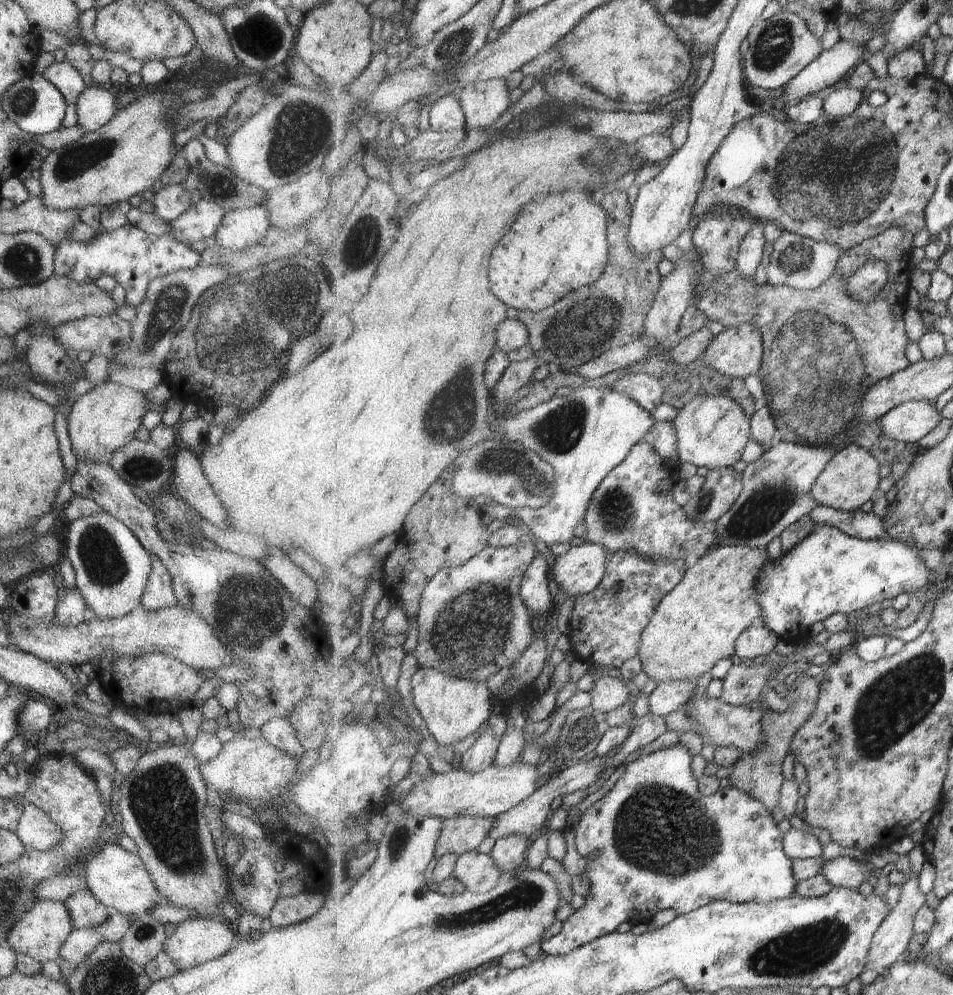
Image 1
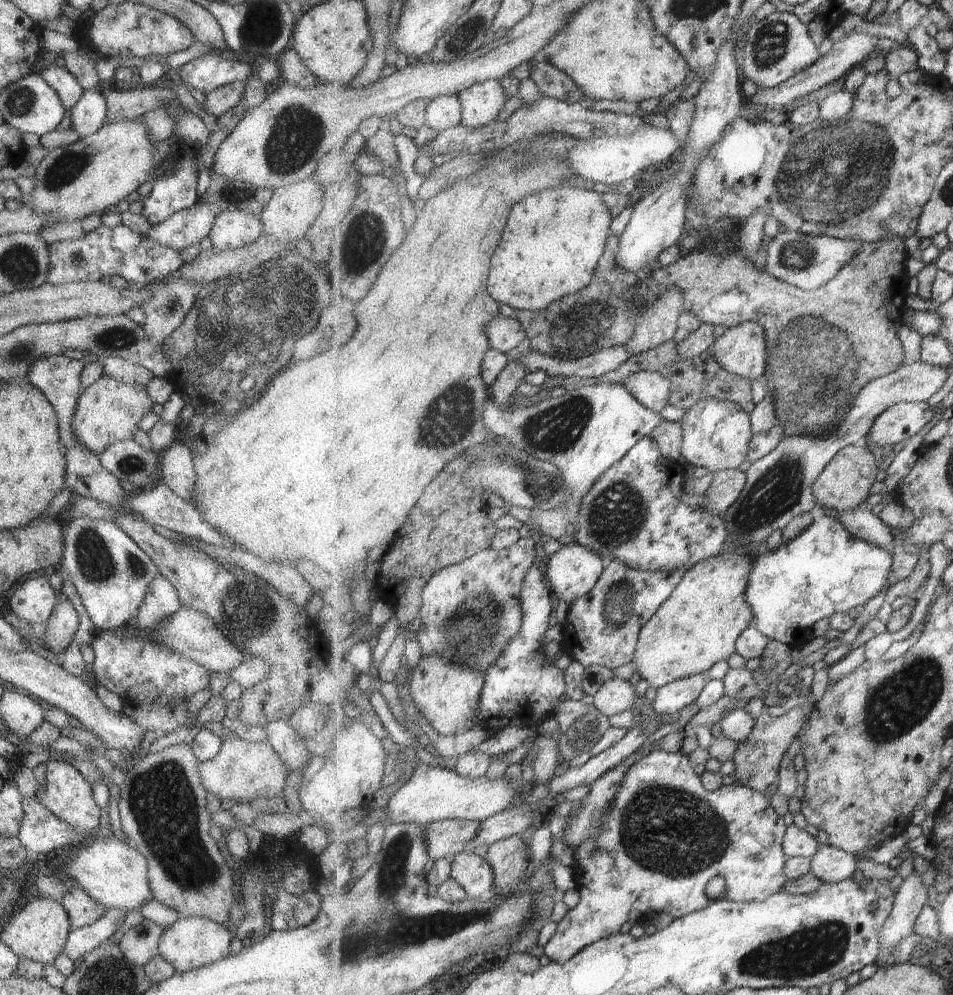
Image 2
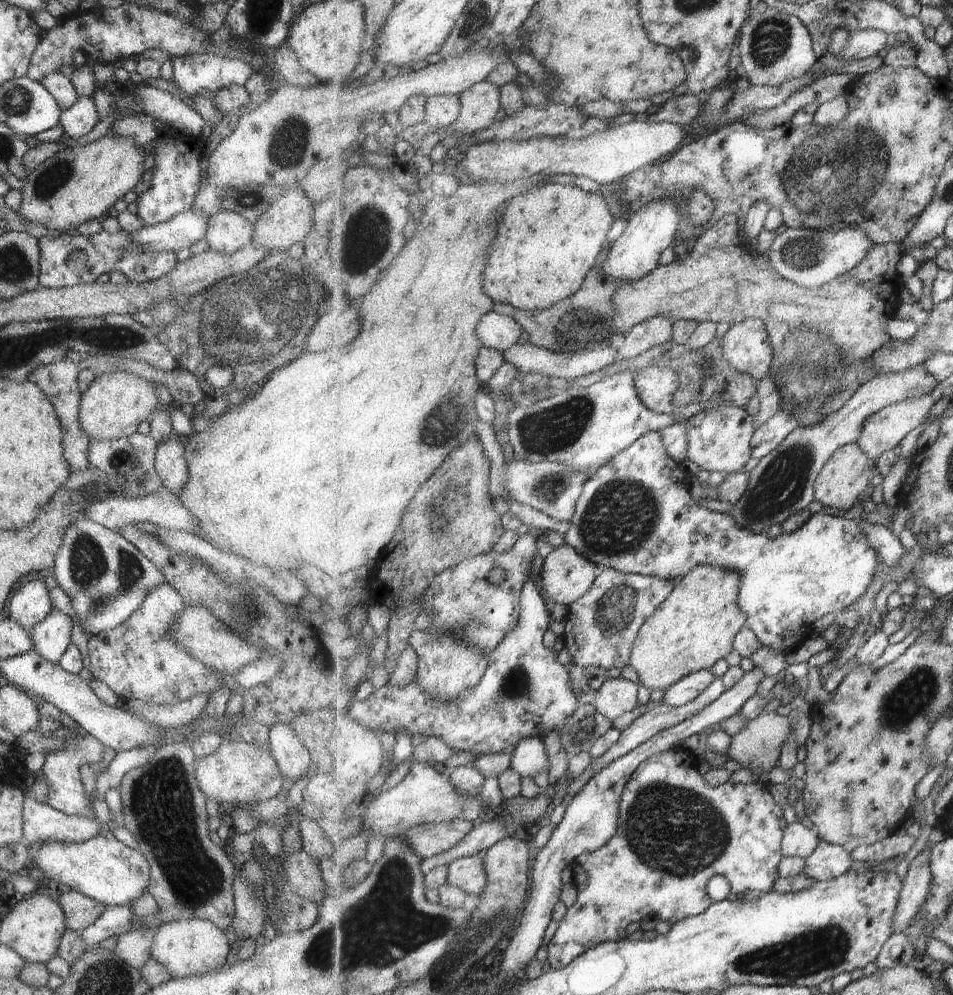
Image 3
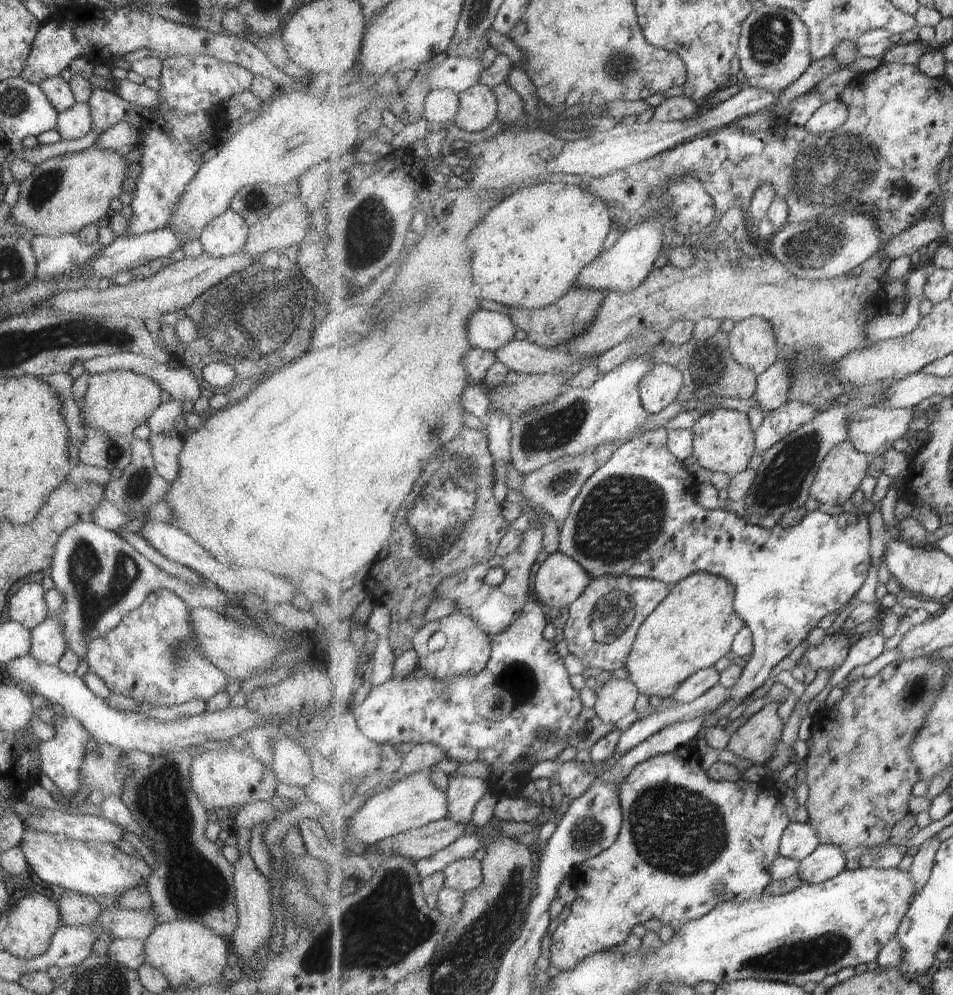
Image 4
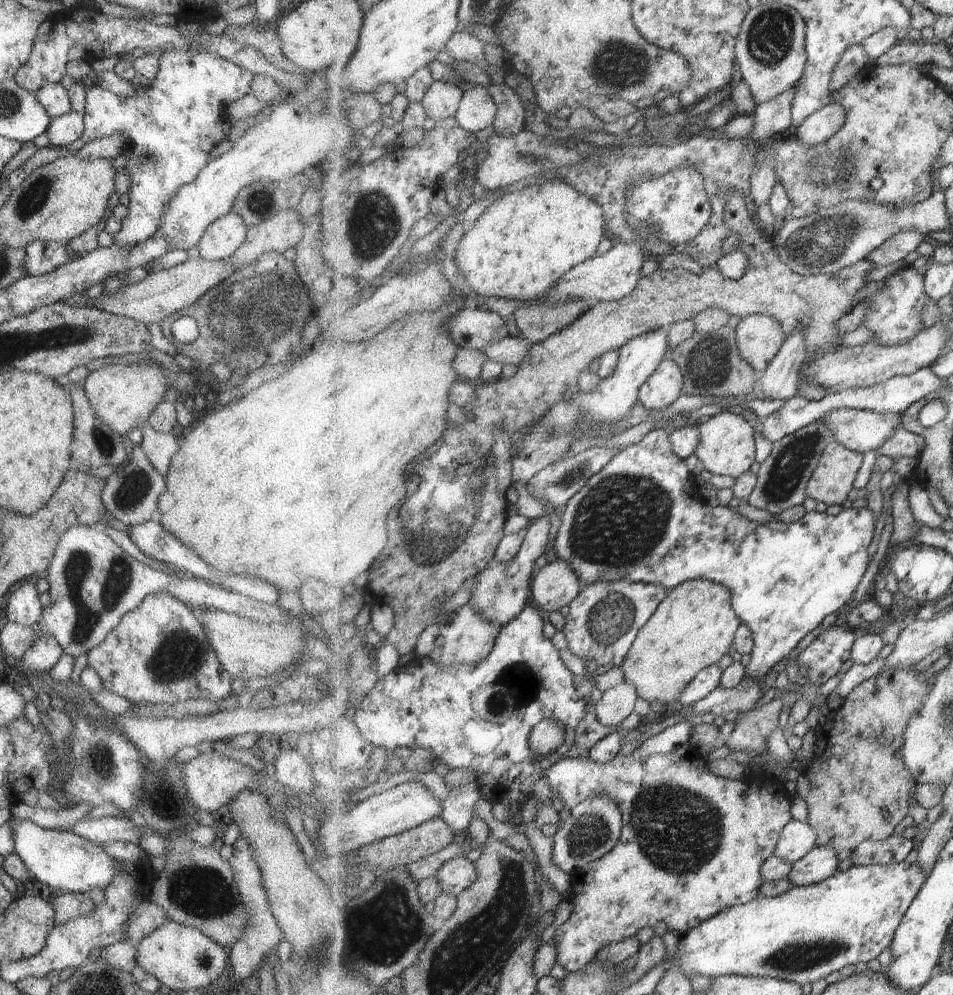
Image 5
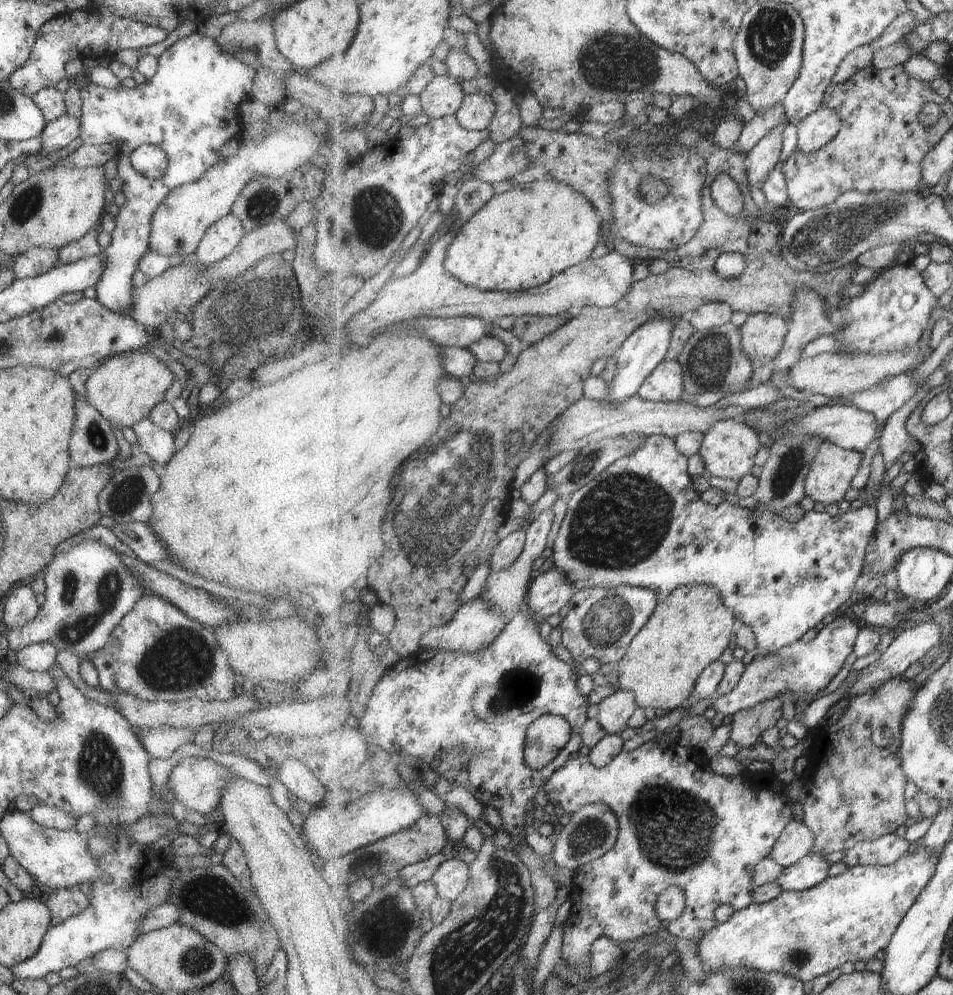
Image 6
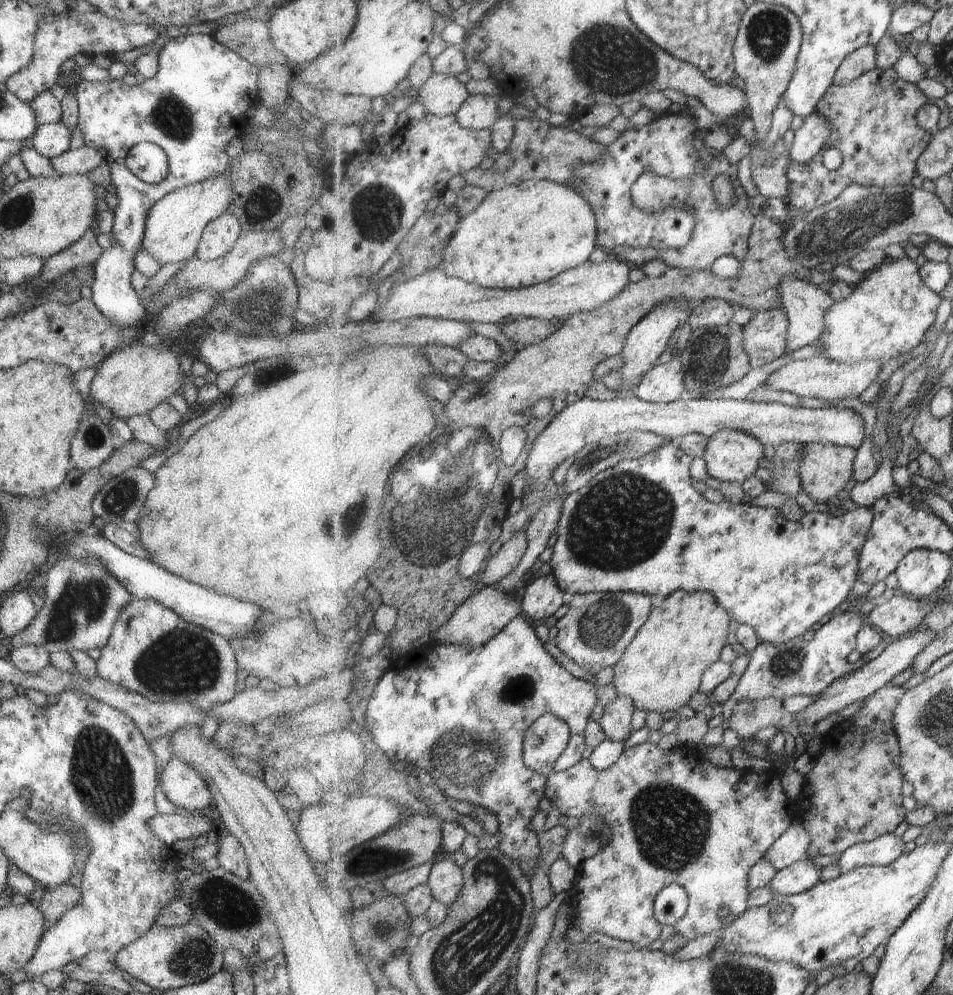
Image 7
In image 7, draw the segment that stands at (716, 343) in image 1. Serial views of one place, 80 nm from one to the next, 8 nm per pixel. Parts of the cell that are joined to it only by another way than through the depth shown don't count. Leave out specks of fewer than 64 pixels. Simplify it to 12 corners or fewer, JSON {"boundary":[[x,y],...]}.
{"boundary":[[777,307],[744,328],[752,368],[788,352],[790,317]]}

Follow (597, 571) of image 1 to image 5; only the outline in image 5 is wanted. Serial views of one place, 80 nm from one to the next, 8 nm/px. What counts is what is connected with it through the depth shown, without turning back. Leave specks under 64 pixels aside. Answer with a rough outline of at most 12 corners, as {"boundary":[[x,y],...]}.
{"boundary":[[557,558],[540,569],[531,597],[545,615],[569,607],[584,586]]}

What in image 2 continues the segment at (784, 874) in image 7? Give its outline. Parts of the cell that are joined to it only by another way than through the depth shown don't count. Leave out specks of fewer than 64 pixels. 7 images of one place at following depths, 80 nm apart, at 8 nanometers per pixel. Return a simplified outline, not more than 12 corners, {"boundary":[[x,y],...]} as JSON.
{"boundary":[[820,844],[811,874],[823,883],[850,879],[858,860],[835,845]]}

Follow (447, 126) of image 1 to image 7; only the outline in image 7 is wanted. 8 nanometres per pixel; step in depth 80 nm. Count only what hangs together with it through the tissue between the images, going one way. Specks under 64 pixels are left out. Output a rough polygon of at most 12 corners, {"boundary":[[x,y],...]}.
{"boundary":[[434,73],[420,86],[424,110],[456,115],[470,98],[465,85]]}

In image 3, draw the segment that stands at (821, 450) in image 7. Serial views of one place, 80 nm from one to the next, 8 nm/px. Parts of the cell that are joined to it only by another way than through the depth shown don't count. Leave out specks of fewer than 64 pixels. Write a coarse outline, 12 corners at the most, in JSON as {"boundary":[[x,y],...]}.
{"boundary":[[857,443],[833,453],[814,484],[824,506],[851,509],[878,472]]}

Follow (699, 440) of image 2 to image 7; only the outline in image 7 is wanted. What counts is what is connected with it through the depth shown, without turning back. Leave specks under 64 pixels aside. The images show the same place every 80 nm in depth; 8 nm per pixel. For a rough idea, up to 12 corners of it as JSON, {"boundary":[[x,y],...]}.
{"boundary":[[751,433],[708,437],[710,476],[742,485],[759,470],[763,445]]}

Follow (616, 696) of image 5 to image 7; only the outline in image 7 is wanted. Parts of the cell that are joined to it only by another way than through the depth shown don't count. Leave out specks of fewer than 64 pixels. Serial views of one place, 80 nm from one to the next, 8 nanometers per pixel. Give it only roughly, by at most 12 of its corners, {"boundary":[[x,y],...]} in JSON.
{"boundary":[[617,696],[599,719],[607,738],[634,732],[632,698]]}

